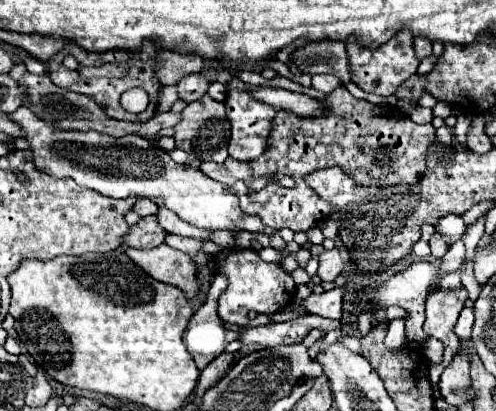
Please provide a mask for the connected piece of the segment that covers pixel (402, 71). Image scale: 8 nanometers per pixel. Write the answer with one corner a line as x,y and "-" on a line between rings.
408,29
398,31
388,43
384,43
382,47
370,49
370,47
362,47
354,37
348,37
346,43
346,51
348,51
348,61
350,61
350,73
352,73
352,81
364,89
366,93
376,93
382,97
394,95
396,89
416,73
420,61
414,53
414,39
412,33

